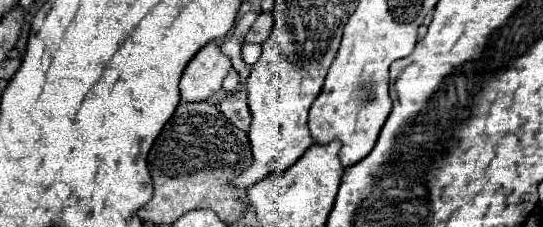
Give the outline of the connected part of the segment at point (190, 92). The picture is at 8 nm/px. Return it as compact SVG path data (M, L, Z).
M207 43L187 65L181 77L181 103L207 101L221 89L231 69L229 57L217 43Z

